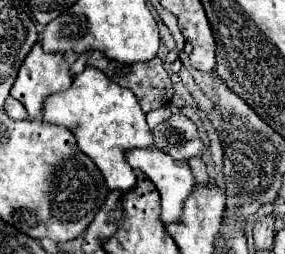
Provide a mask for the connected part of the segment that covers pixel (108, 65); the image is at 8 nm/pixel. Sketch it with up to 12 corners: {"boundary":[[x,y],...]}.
{"boundary":[[93,50],[87,64],[133,90],[143,112],[171,102],[173,84],[157,56],[119,64]]}

